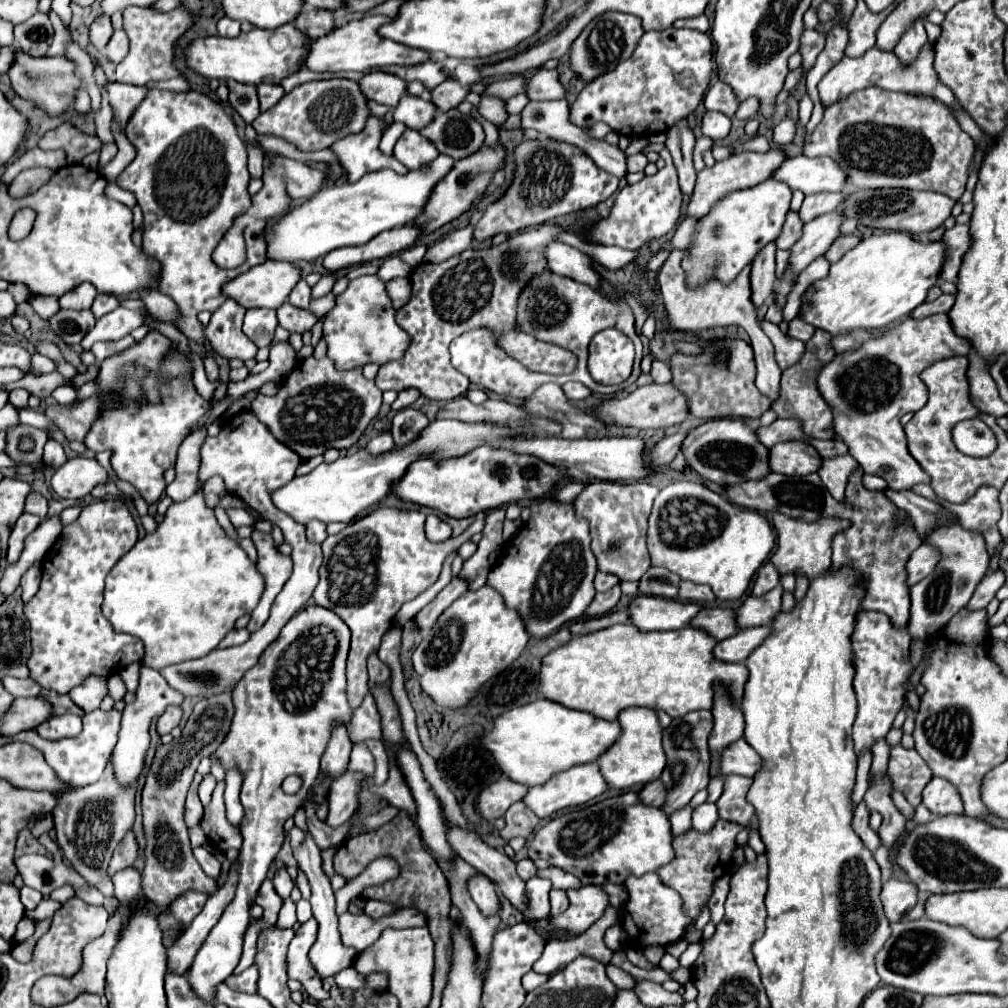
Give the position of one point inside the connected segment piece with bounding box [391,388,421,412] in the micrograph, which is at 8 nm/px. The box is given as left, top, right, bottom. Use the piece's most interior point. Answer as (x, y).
(407, 397)

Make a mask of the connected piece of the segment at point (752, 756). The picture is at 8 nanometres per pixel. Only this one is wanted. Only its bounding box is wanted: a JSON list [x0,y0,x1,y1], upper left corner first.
[721,738,763,778]

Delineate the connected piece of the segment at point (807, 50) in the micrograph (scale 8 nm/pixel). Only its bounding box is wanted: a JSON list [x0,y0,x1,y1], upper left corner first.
[801,30,825,72]

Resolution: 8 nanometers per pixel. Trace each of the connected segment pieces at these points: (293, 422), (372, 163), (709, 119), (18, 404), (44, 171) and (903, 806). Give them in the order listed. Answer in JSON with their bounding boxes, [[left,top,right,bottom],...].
[[251,356,381,460],[329,116,409,182],[701,112,731,140],[9,390,29,410],[9,168,53,198],[891,790,914,819]]

